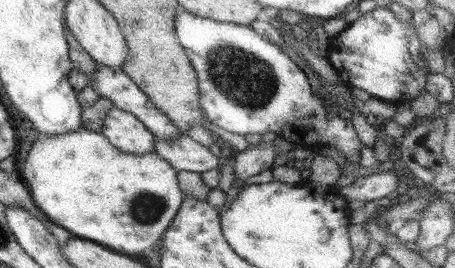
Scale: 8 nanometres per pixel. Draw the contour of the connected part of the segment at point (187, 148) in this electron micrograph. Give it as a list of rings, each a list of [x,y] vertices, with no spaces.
[[[186,133],[165,140],[155,136],[155,152],[178,171],[204,173],[217,168],[222,158],[212,154],[210,148],[196,142]]]

